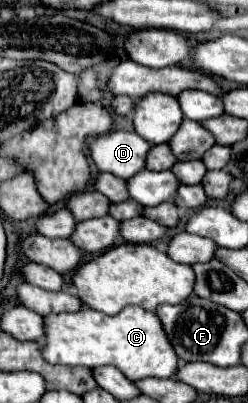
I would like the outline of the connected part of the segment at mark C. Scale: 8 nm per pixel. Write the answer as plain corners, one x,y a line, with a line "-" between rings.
128,305
122,309
122,313
108,317
104,313
98,313
94,309
80,309
78,313
58,313
58,315
46,315
44,317
44,339
42,339
42,357
50,365
82,365
82,367
102,367
102,365
112,365
118,367
130,381
146,379
146,377
174,377
178,369
178,357
174,355
174,349
170,341
166,339
166,333
162,329
162,323
152,311
146,311
142,307

